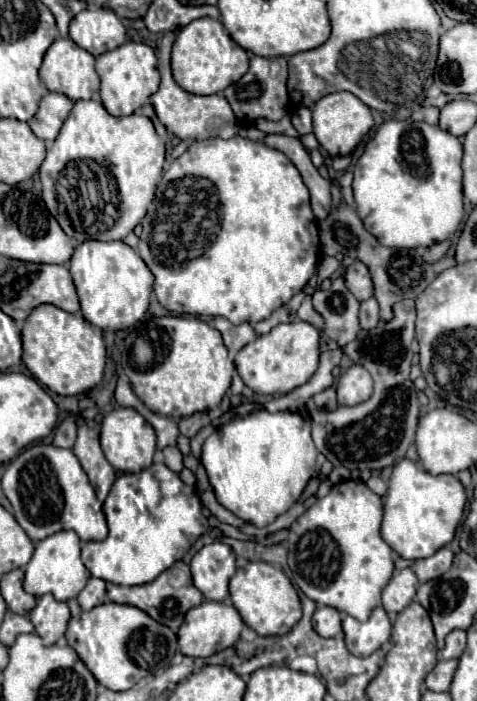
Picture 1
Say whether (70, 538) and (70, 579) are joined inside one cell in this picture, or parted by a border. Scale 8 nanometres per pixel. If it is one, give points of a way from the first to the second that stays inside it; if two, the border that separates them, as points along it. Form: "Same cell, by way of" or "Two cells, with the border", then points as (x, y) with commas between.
Same cell, by way of (70, 559)

